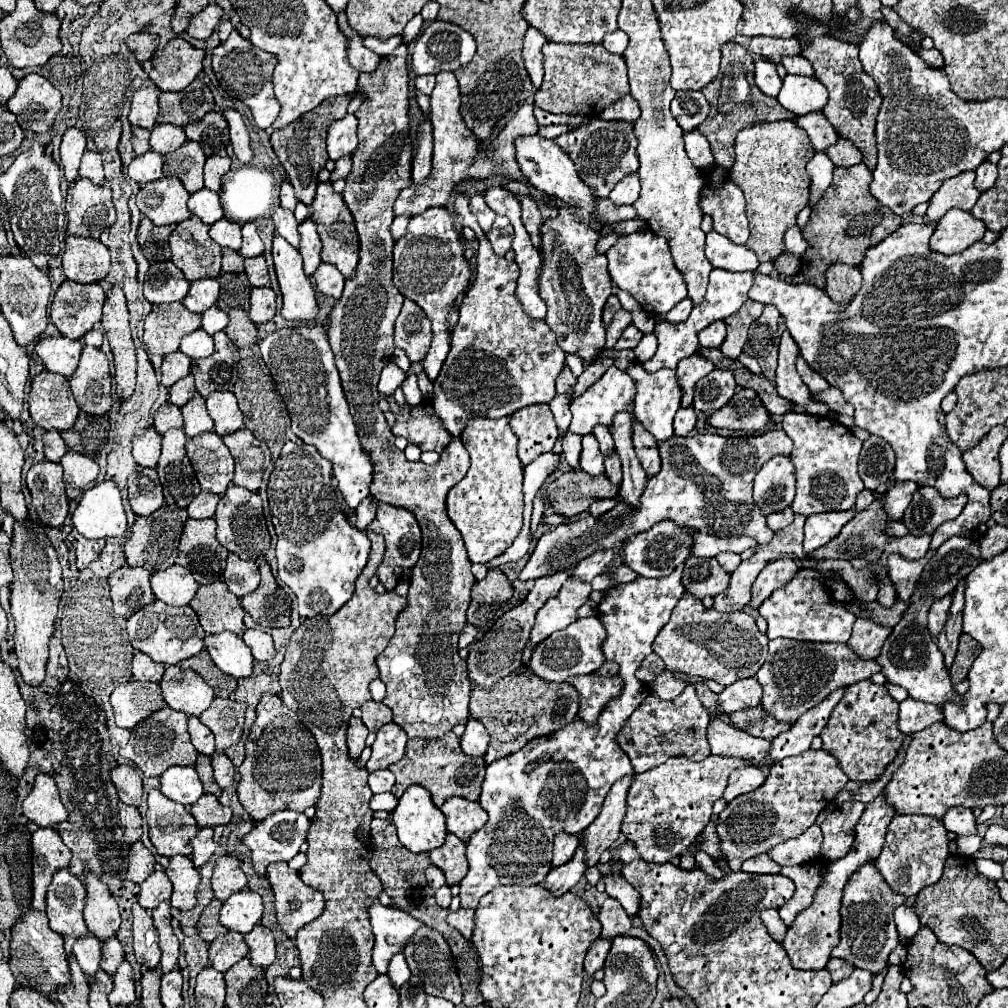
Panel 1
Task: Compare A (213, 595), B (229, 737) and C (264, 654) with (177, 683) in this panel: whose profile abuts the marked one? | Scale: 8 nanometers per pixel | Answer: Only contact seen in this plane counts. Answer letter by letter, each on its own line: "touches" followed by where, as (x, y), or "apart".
A: apart
B: touches (207, 707)
C: apart

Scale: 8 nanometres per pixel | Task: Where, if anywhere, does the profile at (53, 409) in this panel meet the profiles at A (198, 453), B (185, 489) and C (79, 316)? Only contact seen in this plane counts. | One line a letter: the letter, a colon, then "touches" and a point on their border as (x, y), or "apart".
A: apart
B: apart
C: apart

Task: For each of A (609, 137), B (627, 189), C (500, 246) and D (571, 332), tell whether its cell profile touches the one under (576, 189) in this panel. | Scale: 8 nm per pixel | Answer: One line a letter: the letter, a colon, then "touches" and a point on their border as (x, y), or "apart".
A: touches (574, 167)
B: apart
C: apart
D: touches (581, 207)

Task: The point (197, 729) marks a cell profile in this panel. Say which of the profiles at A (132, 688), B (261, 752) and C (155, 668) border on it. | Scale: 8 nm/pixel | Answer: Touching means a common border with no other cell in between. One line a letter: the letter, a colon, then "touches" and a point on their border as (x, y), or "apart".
A: apart
B: apart
C: apart

